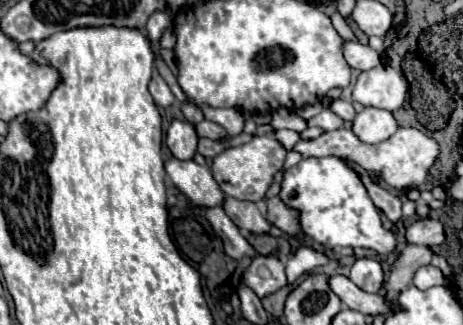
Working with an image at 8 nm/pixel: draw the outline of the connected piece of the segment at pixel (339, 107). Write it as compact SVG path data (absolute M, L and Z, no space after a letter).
M336 99L336 101L332 101L332 111L334 111L336 115L340 115L344 121L352 121L352 119L356 117L356 111L354 111L352 103L348 103L348 101L342 101L342 99Z

